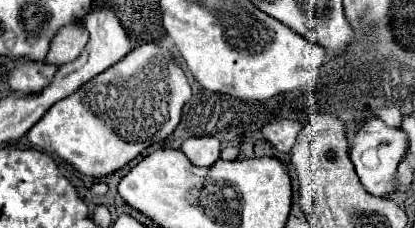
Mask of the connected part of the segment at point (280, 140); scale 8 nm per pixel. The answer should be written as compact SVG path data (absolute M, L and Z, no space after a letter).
M277 120L275 124L267 124L261 132L279 152L289 154L297 140L297 134L301 132L301 124L293 120Z

